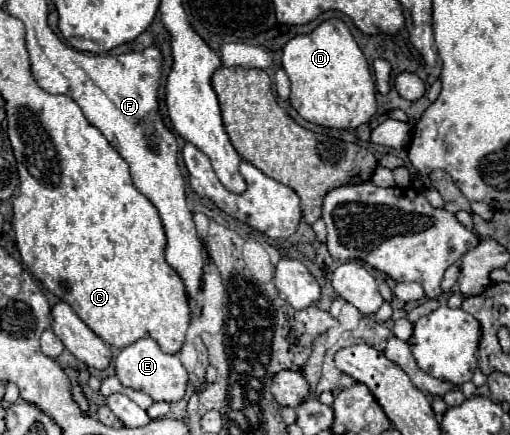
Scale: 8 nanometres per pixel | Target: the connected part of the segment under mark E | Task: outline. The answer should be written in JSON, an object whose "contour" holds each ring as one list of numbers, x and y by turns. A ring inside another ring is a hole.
{"contour":[[152,337,138,339,136,343,124,347,114,361,114,369,116,369,116,377,120,379,122,385,140,389,140,391,148,393,154,401,168,401,168,403,180,401,184,397,184,391,188,385,188,371,180,363,178,355,164,353]]}

